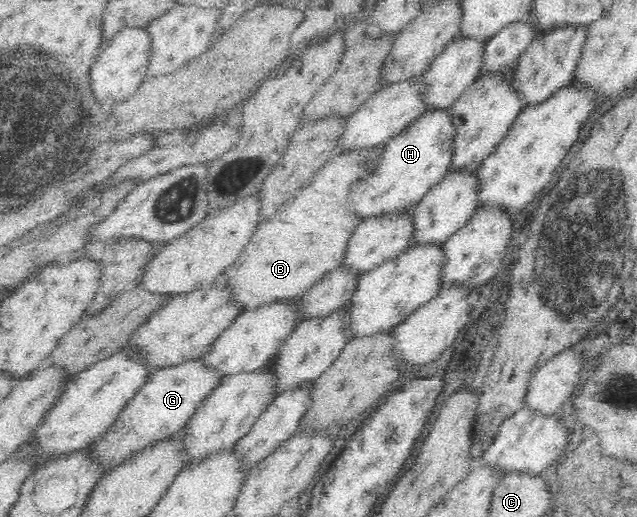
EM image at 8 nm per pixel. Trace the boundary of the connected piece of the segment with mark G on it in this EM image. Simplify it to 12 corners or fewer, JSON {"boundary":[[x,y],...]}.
{"boundary":[[153,370],[87,448],[104,474],[182,430],[221,380]]}

